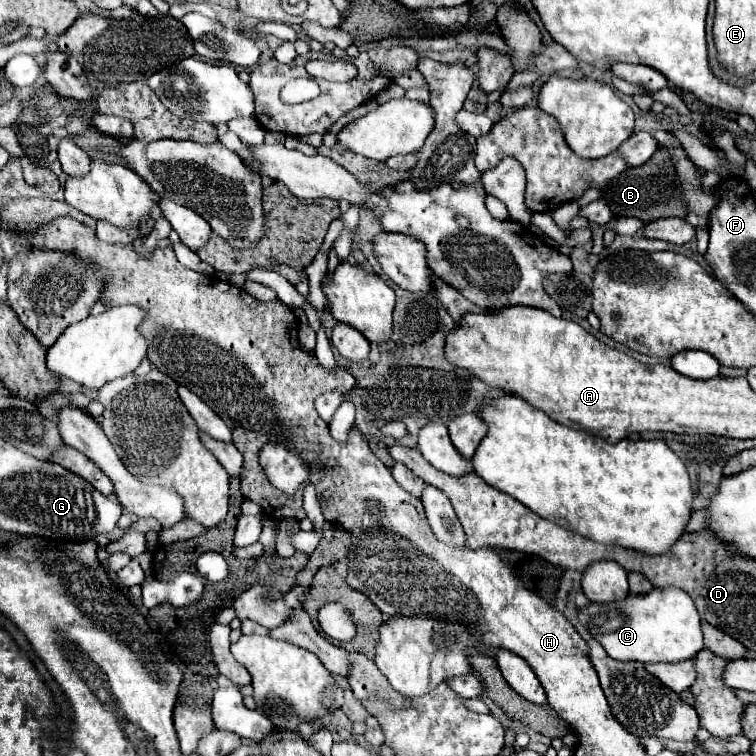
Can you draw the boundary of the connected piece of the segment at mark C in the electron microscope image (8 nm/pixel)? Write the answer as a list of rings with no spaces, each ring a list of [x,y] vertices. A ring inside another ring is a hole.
[[[677,587],[651,589],[645,595],[627,595],[613,603],[589,603],[577,609],[577,615],[591,637],[617,661],[677,663],[693,659],[693,655],[703,649],[701,617],[697,615],[693,599]]]

